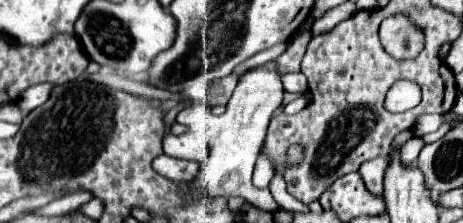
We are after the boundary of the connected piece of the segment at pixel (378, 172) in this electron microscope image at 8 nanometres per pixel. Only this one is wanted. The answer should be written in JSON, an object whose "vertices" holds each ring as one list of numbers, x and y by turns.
{"vertices":[[385,155,385,157,377,157,377,159,371,159,367,163,361,165,359,173,365,181,365,187,369,191,373,191,373,195,383,195,383,177,385,177,385,171,391,163,391,157]]}

